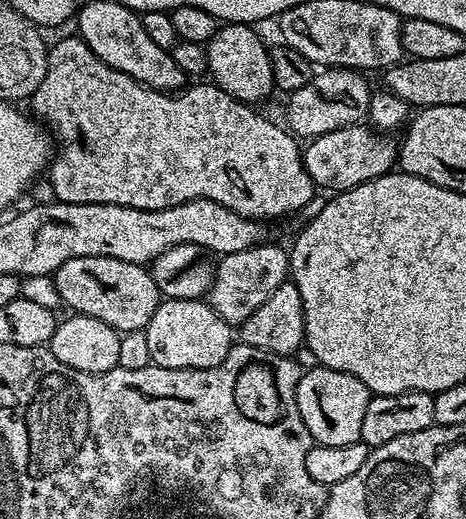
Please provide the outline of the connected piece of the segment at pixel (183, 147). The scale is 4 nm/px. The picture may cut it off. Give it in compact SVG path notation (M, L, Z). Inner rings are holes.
M70 34L63 40L49 45L46 53L46 69L40 86L36 86L34 95L30 97L29 107L34 107L33 115L48 129L56 151L48 165L48 179L54 191L55 201L64 204L115 204L116 206L132 206L140 210L164 210L168 206L180 206L189 200L211 200L220 202L241 216L250 220L265 221L265 216L280 216L288 212L298 212L306 208L314 200L316 189L312 178L308 178L308 170L304 170L302 148L299 141L285 127L273 124L266 116L261 116L257 107L243 104L241 100L232 98L224 90L220 90L213 82L194 82L173 93L157 92L124 74L120 70L112 70L76 34Z

